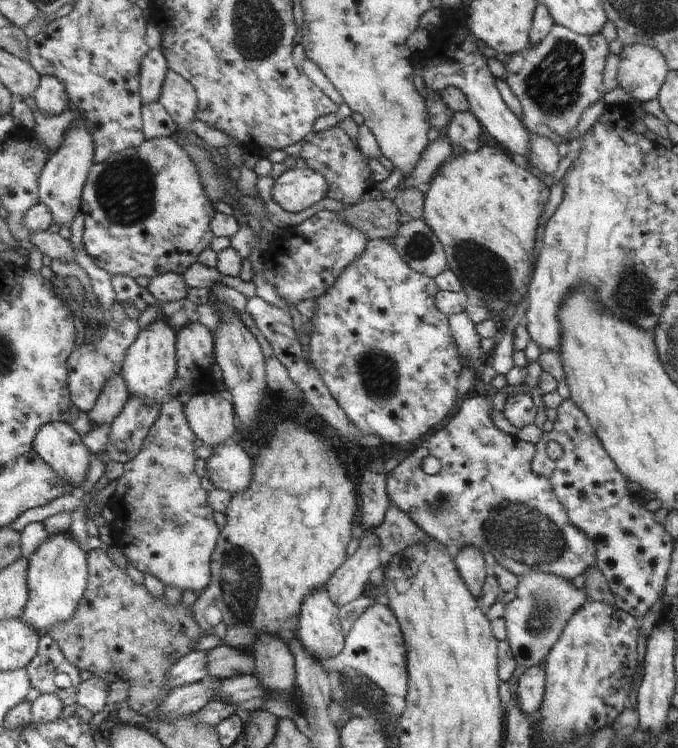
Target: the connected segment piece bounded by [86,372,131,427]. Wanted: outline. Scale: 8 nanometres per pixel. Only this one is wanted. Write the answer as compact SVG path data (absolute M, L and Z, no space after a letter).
M122 372L115 375L102 390L95 408L86 414L92 427L113 424L114 420L122 414L130 397L130 390Z

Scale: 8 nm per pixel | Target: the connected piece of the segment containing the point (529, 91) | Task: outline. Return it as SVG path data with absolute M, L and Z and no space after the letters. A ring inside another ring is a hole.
M554 24L536 45L511 55L509 60L501 62L505 69L509 90L519 101L522 110L522 124L531 132L548 138L553 144L568 142L567 132L573 130L579 122L584 108L600 100L606 91L603 86L602 72L605 58L609 54L608 43L601 33L591 36L578 35L563 25Z

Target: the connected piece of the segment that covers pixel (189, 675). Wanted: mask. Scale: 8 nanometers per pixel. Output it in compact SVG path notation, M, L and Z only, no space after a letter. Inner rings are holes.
M211 650L193 651L175 663L168 674L171 688L181 687L189 683L196 683L210 674L208 658Z

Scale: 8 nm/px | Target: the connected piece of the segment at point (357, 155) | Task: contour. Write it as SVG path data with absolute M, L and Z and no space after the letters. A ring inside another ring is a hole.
M335 125L324 131L311 132L305 142L302 142L300 156L306 161L307 166L320 172L328 182L326 196L341 201L346 205L361 203L367 190L371 190L377 183L373 182L369 159L359 151L357 143L341 128Z

